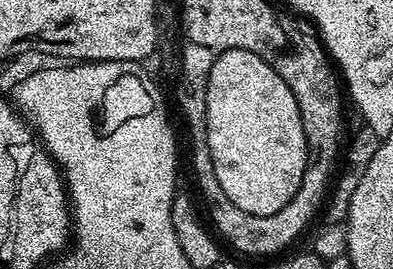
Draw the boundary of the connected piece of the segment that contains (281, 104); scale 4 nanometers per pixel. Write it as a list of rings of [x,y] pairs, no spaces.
[[[224,50],[213,57],[210,76],[206,84],[206,128],[208,129],[210,156],[214,160],[214,176],[218,176],[218,184],[222,184],[222,192],[226,192],[226,196],[232,203],[238,208],[242,208],[242,212],[250,212],[254,216],[270,216],[282,208],[286,208],[288,201],[298,192],[302,178],[308,170],[310,151],[306,132],[302,128],[302,116],[298,108],[298,100],[294,96],[294,92],[290,92],[286,80],[282,80],[282,76],[276,71],[275,65],[267,57],[245,50]]]

